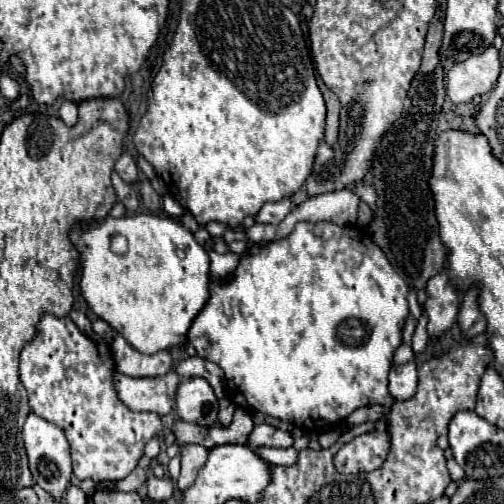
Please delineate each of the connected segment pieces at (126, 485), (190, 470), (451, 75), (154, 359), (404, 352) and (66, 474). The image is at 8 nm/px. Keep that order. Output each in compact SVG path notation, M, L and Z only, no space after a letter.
M142 456L138 466L126 478L122 478L114 484L114 490L118 490L118 492L136 492L146 482L148 468L150 468L150 460L146 456Z
M172 444L168 448L168 454L178 454L178 452L182 452L182 472L178 476L178 488L186 490L194 482L194 478L196 478L198 470L202 468L202 464L206 462L208 450L202 448L202 446L194 446L194 444L192 446Z
M488 48L478 56L454 64L446 72L446 94L454 104L472 100L476 94L492 90L500 74L500 56L496 48Z
M122 334L114 338L114 360L116 360L116 370L132 376L132 378L146 378L146 376L164 376L172 368L172 356L170 352L162 350L152 356L140 354L134 350Z
M402 344L396 354L394 354L394 364L404 364L404 362L410 362L414 358L414 352L412 352L412 346L410 344Z
M30 412L24 423L24 448L28 454L28 460L30 460L30 472L32 472L34 482L42 490L46 490L54 498L54 502L60 502L64 492L70 486L70 476L72 476L70 446L66 442L64 432L56 424L52 424L52 422L36 416L34 412Z

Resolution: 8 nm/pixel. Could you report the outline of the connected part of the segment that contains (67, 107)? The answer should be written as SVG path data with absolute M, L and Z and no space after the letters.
M64 102L60 106L60 118L66 126L74 126L78 122L78 104L76 102Z

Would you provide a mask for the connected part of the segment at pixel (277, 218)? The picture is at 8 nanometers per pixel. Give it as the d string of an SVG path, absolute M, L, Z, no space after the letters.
M292 196L282 198L280 202L266 202L256 214L256 222L260 224L280 224L284 216L292 210Z

